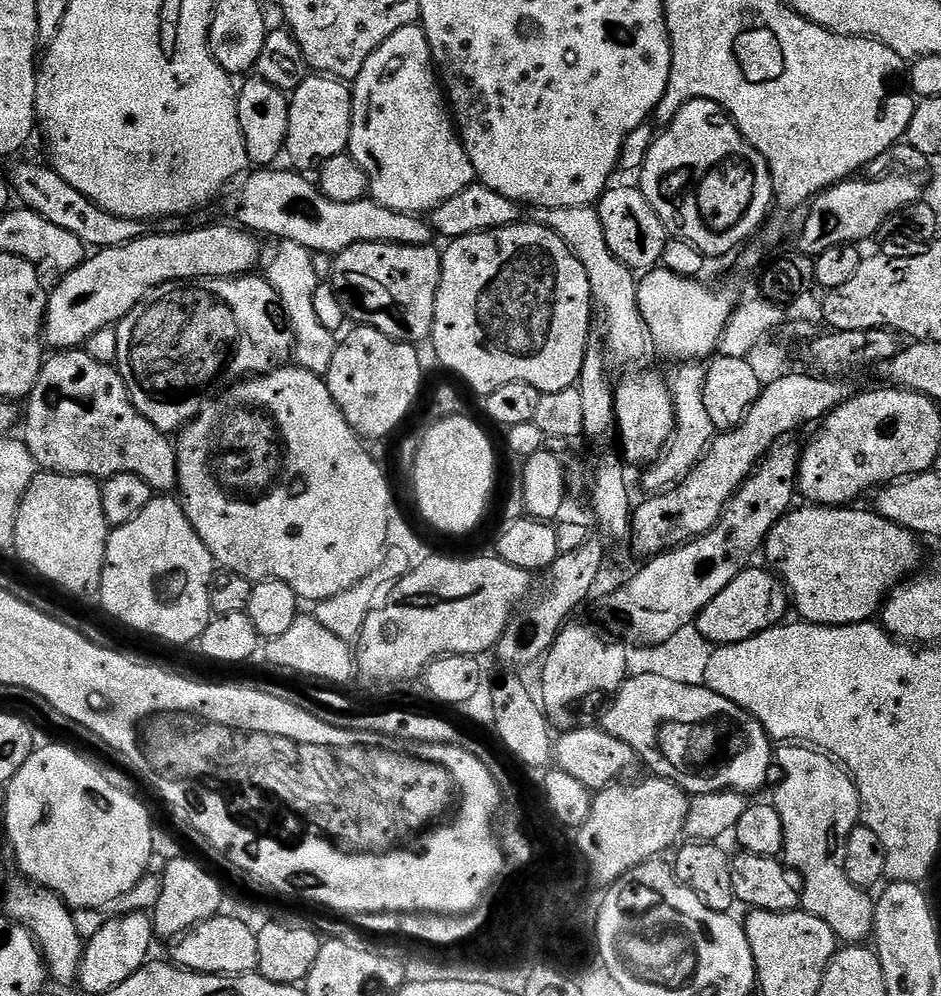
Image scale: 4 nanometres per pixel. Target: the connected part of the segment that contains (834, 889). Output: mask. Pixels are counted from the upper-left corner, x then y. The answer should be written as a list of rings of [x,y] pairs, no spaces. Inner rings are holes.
[[[792,742],[775,753],[774,764],[777,769],[784,771],[784,777],[776,788],[776,800],[774,806],[778,810],[778,818],[782,818],[782,830],[784,831],[783,859],[787,867],[798,877],[802,887],[799,889],[800,908],[809,912],[814,918],[822,918],[826,926],[835,934],[837,941],[848,946],[860,946],[864,940],[873,935],[874,914],[876,905],[873,897],[865,889],[854,886],[850,878],[846,878],[844,869],[844,855],[846,854],[846,842],[850,834],[861,823],[860,795],[851,776],[837,761],[833,760],[827,752],[821,752],[811,746],[801,746]]]

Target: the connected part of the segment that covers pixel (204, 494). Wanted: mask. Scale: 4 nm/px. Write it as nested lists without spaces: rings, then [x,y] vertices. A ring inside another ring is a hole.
[[[285,366],[263,376],[245,378],[221,392],[224,393],[217,400],[209,399],[204,409],[180,429],[180,441],[177,439],[174,444],[178,462],[178,499],[184,506],[186,518],[190,518],[190,526],[198,538],[202,538],[206,550],[210,550],[213,561],[221,569],[242,574],[242,578],[253,582],[286,582],[286,586],[290,586],[304,602],[334,598],[334,594],[342,594],[342,590],[362,582],[370,570],[381,564],[389,547],[388,523],[394,516],[392,492],[381,465],[370,458],[365,441],[346,422],[342,410],[338,410],[327,383],[302,367]],[[236,398],[248,398],[274,410],[290,450],[286,474],[276,476],[274,494],[258,504],[246,506],[240,502],[228,504],[218,486],[214,486],[208,468],[202,466],[206,462],[210,438],[214,438],[214,450],[228,446],[234,440],[236,430],[228,426],[230,422],[220,422],[220,412],[228,406],[236,406]]]

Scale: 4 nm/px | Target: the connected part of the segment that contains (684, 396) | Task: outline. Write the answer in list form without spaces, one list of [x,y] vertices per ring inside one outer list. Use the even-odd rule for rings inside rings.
[[[680,362],[672,373],[667,373],[668,389],[672,391],[672,402],[676,407],[676,430],[668,447],[660,454],[659,460],[647,465],[644,472],[645,493],[655,494],[680,483],[686,474],[700,461],[708,451],[714,439],[714,429],[710,422],[710,414],[702,402],[702,390],[706,382],[706,368],[700,362]]]

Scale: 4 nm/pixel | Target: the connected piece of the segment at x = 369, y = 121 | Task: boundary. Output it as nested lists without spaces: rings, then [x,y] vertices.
[[[419,23],[390,34],[390,38],[366,58],[366,66],[362,66],[362,74],[358,74],[352,88],[352,129],[347,155],[358,162],[366,174],[371,199],[395,212],[430,214],[442,206],[446,198],[454,198],[454,194],[462,194],[462,190],[477,183],[476,171],[454,127],[437,69],[432,63],[428,39]]]

